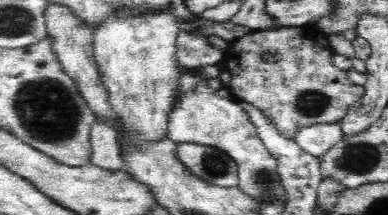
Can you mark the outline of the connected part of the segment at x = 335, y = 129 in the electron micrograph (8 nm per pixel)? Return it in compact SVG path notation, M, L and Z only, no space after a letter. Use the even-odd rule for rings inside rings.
M340 122L338 124L318 124L318 126L304 128L300 130L295 141L306 152L324 158L324 154L330 154L332 148L344 138L339 124Z

